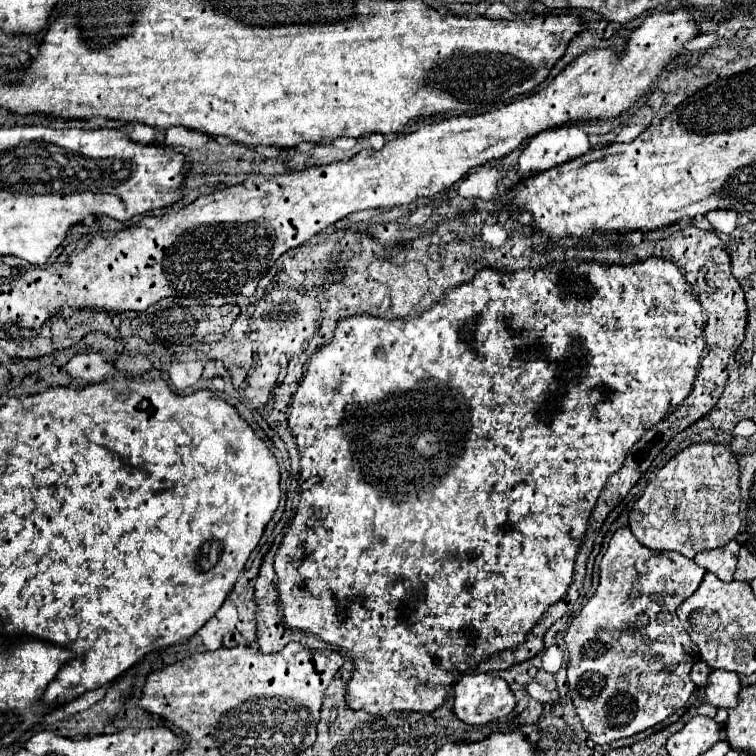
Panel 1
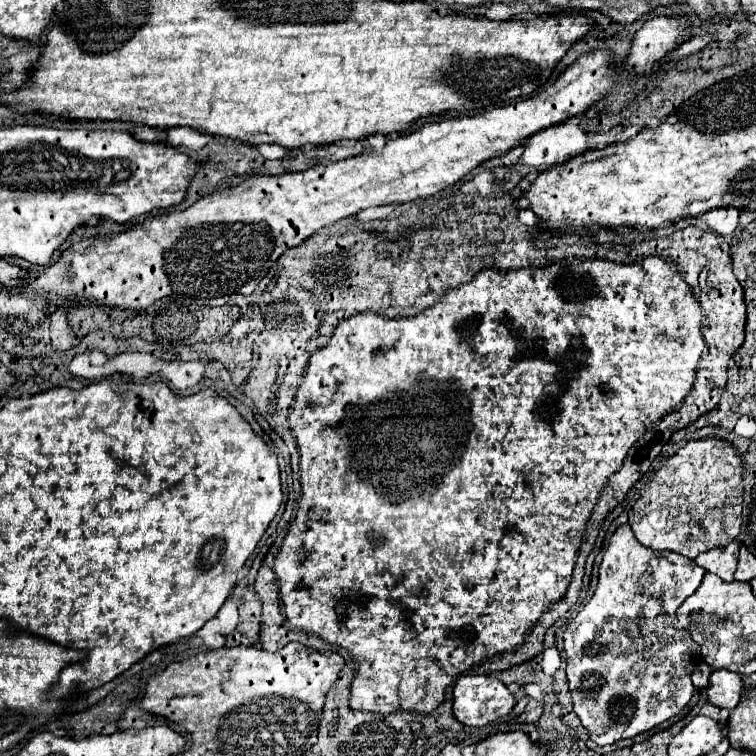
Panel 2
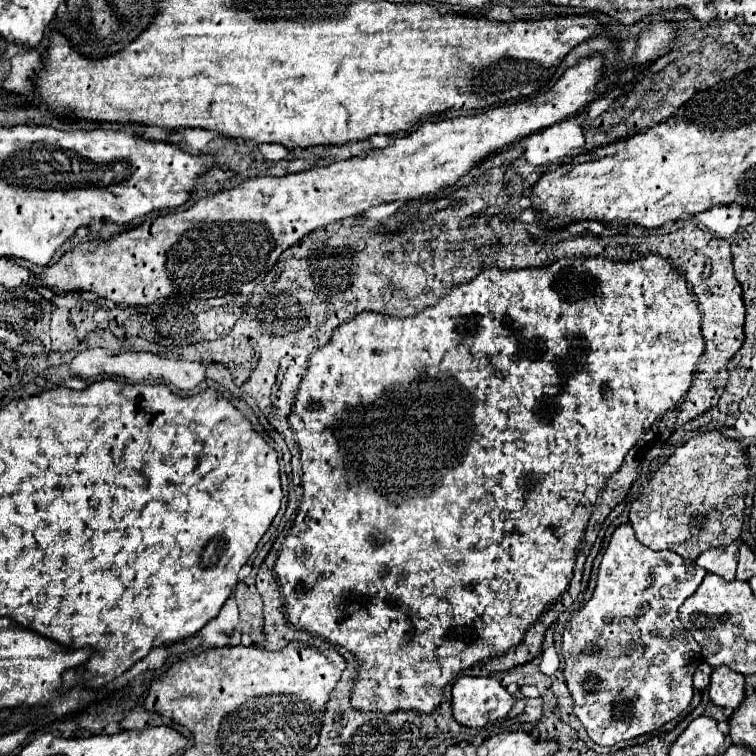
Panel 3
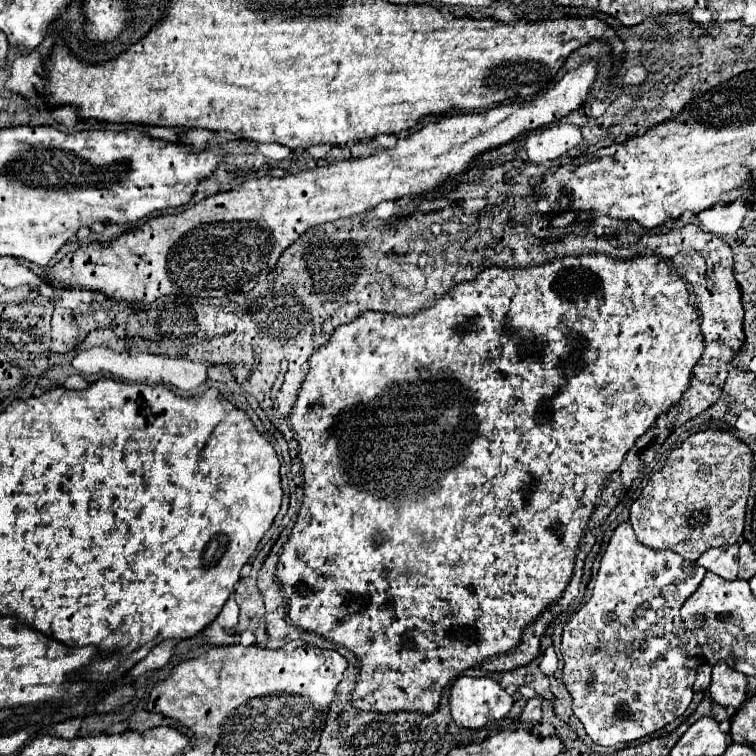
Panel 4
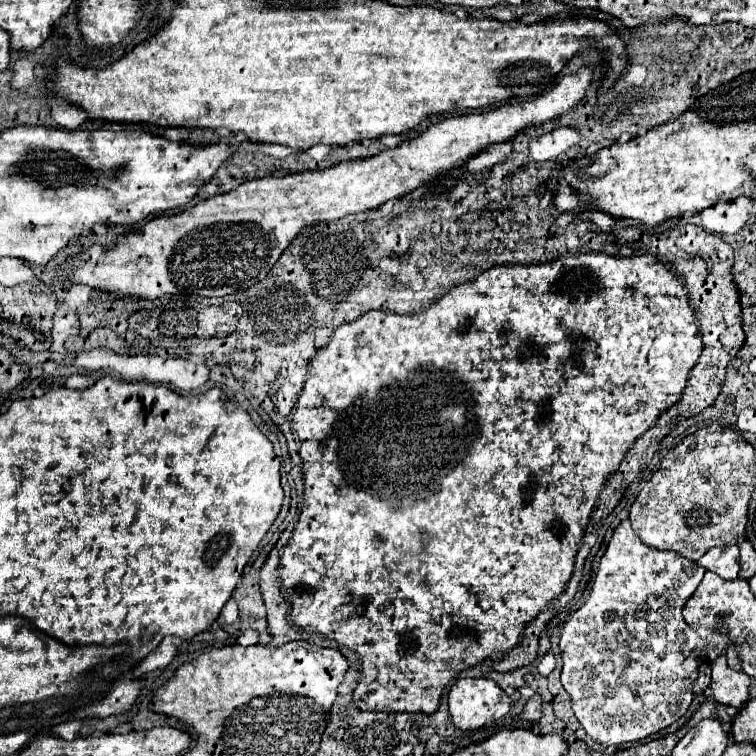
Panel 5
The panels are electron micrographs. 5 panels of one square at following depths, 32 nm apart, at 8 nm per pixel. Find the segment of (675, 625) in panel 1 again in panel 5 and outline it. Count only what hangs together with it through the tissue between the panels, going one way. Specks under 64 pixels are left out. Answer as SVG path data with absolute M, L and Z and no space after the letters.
M624 520L620 522L620 526L614 530L614 536L600 560L600 568L598 568L598 574L594 578L594 586L592 586L592 592L588 596L588 600L582 604L582 608L578 608L576 612L570 614L568 622L562 626L560 630L560 656L562 656L562 686L564 690L570 694L572 698L572 710L578 718L578 722L582 724L582 728L586 730L586 734L604 744L604 746L610 746L610 744L626 744L626 742L638 742L642 738L648 738L664 728L668 728L670 724L674 724L680 716L686 714L690 702L692 702L692 684L698 676L698 668L706 662L706 656L704 656L704 644L702 644L702 638L698 636L698 632L694 628L690 628L684 618L682 618L682 608L686 606L688 598L696 592L698 584L702 582L702 576L704 576L704 568L698 566L696 562L690 562L688 558L672 552L672 550L658 550L658 548L652 548L652 546L646 546L632 530L630 526L630 520Z

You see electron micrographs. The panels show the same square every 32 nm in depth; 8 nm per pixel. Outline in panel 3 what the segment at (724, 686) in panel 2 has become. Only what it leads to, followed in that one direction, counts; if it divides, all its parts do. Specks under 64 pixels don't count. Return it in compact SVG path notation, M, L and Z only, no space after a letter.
M718 666L712 670L710 680L710 700L722 708L738 708L744 700L744 676L730 670L728 666Z

